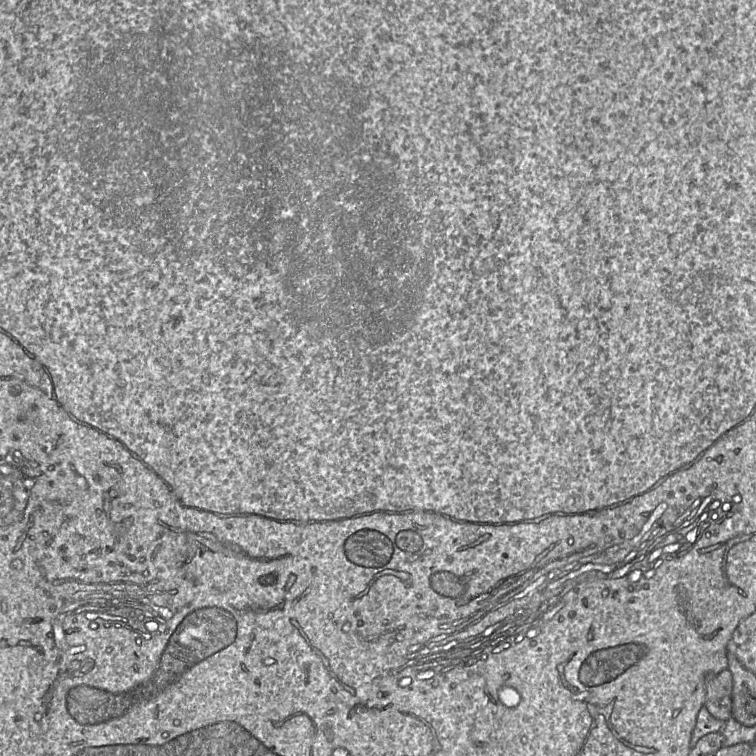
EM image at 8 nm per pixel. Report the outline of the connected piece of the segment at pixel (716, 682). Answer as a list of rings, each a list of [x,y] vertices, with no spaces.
[[[727,668],[706,677],[706,698],[704,706],[716,719],[727,721],[732,717],[733,677]]]

